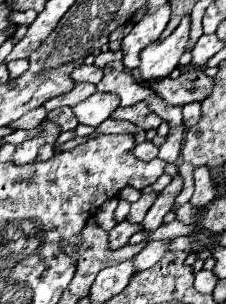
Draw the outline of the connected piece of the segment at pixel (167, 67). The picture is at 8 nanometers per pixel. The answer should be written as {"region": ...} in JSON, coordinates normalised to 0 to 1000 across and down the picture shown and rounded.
{"region":[[[805,59],[796,86],[717,138],[681,138],[646,151],[619,178],[611,237],[628,243],[637,283],[743,257],[761,230],[788,217],[805,171],[823,164],[823,132],[841,112],[841,59]]]}

